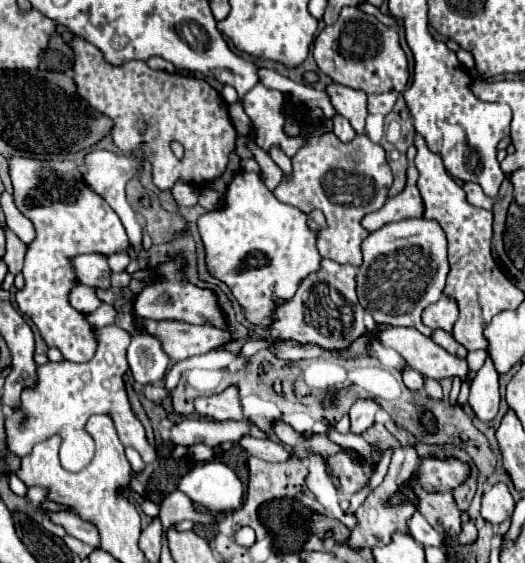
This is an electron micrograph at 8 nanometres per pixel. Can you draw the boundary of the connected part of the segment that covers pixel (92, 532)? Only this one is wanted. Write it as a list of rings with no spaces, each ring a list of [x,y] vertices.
[[[58,512],[58,514],[48,514],[56,524],[62,524],[70,536],[86,542],[86,544],[92,544],[92,546],[98,546],[100,544],[100,534],[98,534],[98,528],[96,524],[76,516],[76,514],[68,514],[68,512]]]

